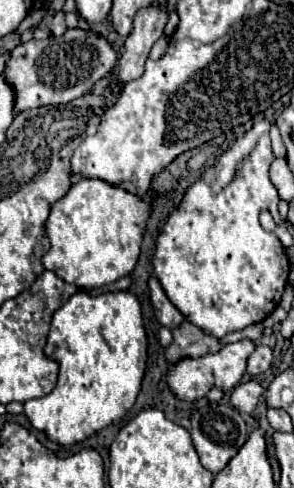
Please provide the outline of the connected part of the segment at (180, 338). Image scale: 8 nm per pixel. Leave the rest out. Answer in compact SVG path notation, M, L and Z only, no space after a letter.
M185 321L181 327L173 329L173 343L167 347L165 357L169 363L177 363L183 357L201 357L205 353L215 353L221 349L221 341L205 331L199 331L193 323Z

